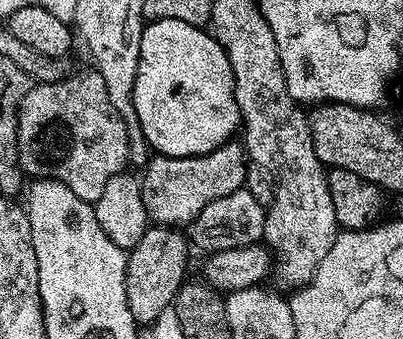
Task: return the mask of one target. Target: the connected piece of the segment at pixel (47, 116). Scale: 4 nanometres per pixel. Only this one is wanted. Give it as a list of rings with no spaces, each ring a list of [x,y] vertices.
[[[97,71],[73,72],[62,81],[33,84],[20,104],[18,119],[18,159],[25,174],[32,179],[60,181],[78,199],[96,202],[114,175],[125,172],[128,162],[126,127],[107,95],[106,84]]]

